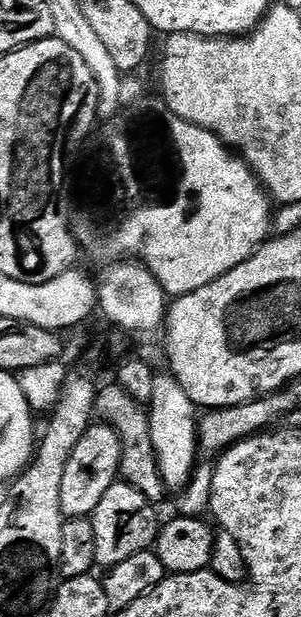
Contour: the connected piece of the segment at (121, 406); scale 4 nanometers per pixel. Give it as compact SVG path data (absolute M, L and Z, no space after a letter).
M109 381L97 393L96 418L109 427L113 427L121 438L121 473L120 478L139 489L147 501L161 505L167 494L163 477L159 473L159 465L155 457L155 449L151 443L151 425L146 404L135 401L127 389L123 389L117 382Z

